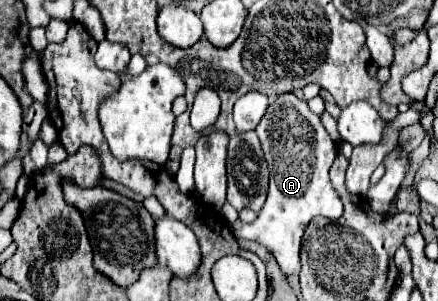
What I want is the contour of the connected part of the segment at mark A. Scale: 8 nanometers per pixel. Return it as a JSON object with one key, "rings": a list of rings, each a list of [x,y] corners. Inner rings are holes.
{"rings":[[[281,94],[269,102],[269,108],[255,128],[265,160],[269,164],[269,194],[255,222],[233,222],[233,234],[237,238],[253,240],[265,246],[277,260],[281,272],[291,278],[299,274],[299,248],[307,224],[315,216],[327,216],[339,220],[343,216],[343,202],[337,196],[329,180],[329,168],[337,156],[337,144],[329,138],[319,116],[313,114],[307,102],[301,102],[295,94]]]}

